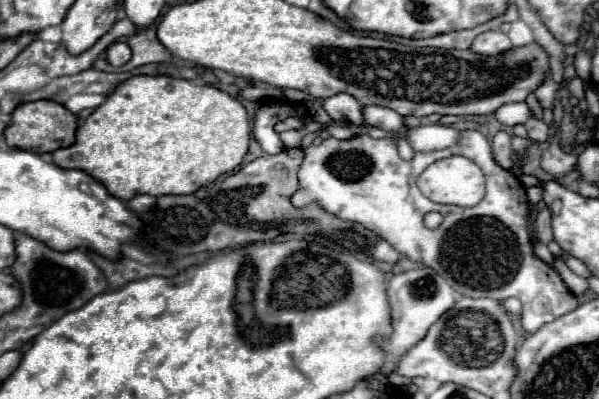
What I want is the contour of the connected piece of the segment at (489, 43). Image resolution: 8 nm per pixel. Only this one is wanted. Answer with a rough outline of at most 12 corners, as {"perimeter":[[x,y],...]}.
{"perimeter":[[501,31],[481,33],[471,43],[479,55],[501,55],[513,43]]}

